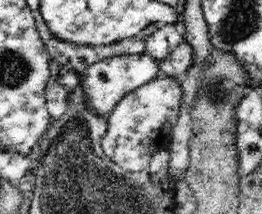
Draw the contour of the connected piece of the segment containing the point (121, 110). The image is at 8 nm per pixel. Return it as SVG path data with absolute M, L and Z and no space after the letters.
M160 74L148 83L127 93L108 117L108 131L102 139L102 148L122 169L144 170L153 153L170 142L174 125L178 123L184 90L175 77Z

